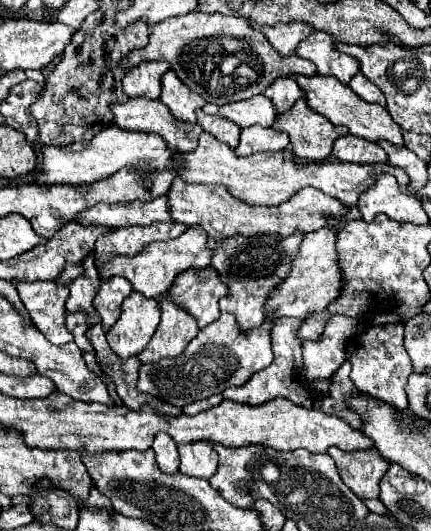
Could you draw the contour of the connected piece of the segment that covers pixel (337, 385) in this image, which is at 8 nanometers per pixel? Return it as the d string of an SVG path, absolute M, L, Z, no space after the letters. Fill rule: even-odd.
M343 362L343 366L329 378L331 382L331 388L327 394L321 394L313 400L313 408L319 408L331 416L337 416L341 420L345 420L349 426L353 428L361 428L359 424L359 414L355 414L349 406L347 406L347 400L355 394L359 394L359 390L355 388L355 384L351 384L351 378L349 378L349 372L351 372L351 362Z

